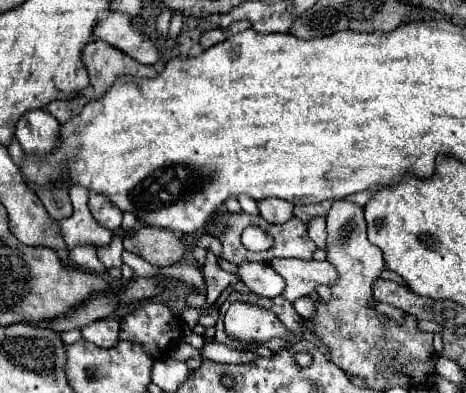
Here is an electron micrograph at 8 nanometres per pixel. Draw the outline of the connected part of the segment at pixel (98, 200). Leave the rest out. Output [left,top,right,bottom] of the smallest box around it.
[89,193,121,229]

